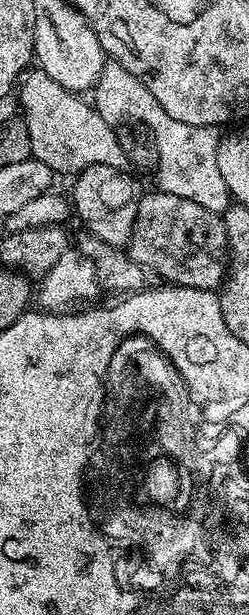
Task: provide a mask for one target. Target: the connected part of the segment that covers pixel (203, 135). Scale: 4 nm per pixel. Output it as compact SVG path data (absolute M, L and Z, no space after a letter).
M112 60L106 61L95 87L96 94L96 110L107 120L107 124L116 128L140 124L149 130L158 146L160 166L156 168L155 176L161 181L160 189L164 193L195 200L195 204L203 204L203 208L224 215L231 205L231 195L223 180L223 172L219 172L217 149L221 147L222 135L218 127L192 126L171 120L144 81Z

